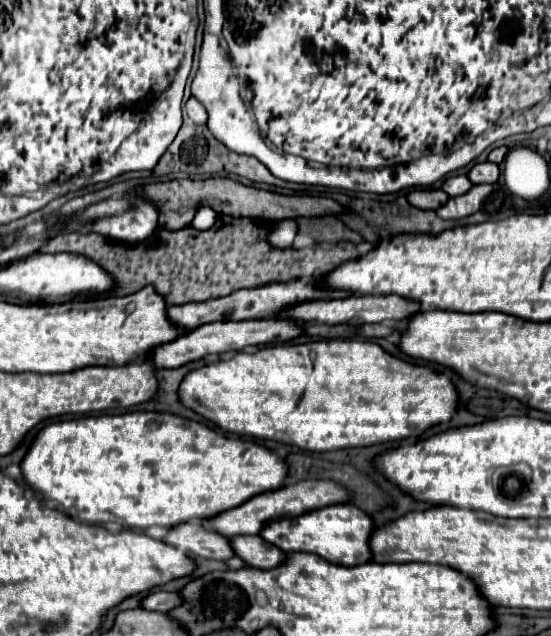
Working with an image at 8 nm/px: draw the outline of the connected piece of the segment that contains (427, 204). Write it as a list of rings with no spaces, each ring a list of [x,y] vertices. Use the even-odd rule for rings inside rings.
[[[415,190],[407,198],[411,206],[421,210],[437,210],[441,204],[449,200],[449,196],[443,190]]]

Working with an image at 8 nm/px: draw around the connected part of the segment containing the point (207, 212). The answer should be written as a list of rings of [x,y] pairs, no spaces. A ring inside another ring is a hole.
[[[199,206],[197,214],[193,218],[193,228],[197,228],[197,230],[209,230],[215,224],[215,218],[217,218],[217,214],[209,206]]]

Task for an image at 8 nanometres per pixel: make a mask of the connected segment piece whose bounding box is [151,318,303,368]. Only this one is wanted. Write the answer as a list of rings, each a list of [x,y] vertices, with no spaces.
[[[265,318],[265,320],[243,320],[243,322],[211,322],[203,324],[177,340],[163,344],[153,350],[151,364],[155,368],[179,368],[187,362],[201,360],[209,354],[225,354],[225,352],[241,352],[245,346],[255,344],[283,344],[303,334],[303,324],[293,324],[293,320],[277,320],[277,318]]]

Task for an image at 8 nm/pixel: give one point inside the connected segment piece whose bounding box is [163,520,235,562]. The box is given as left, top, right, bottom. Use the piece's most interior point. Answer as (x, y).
(195, 537)

